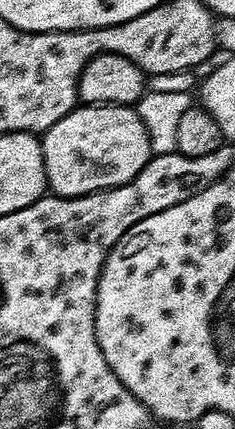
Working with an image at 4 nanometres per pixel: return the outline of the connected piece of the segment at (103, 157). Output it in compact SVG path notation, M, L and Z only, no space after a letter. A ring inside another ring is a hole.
M89 104L76 106L61 122L53 122L47 132L42 133L43 161L47 175L47 187L57 196L84 196L106 188L116 188L133 177L151 159L149 134L141 122L138 111L126 104Z

